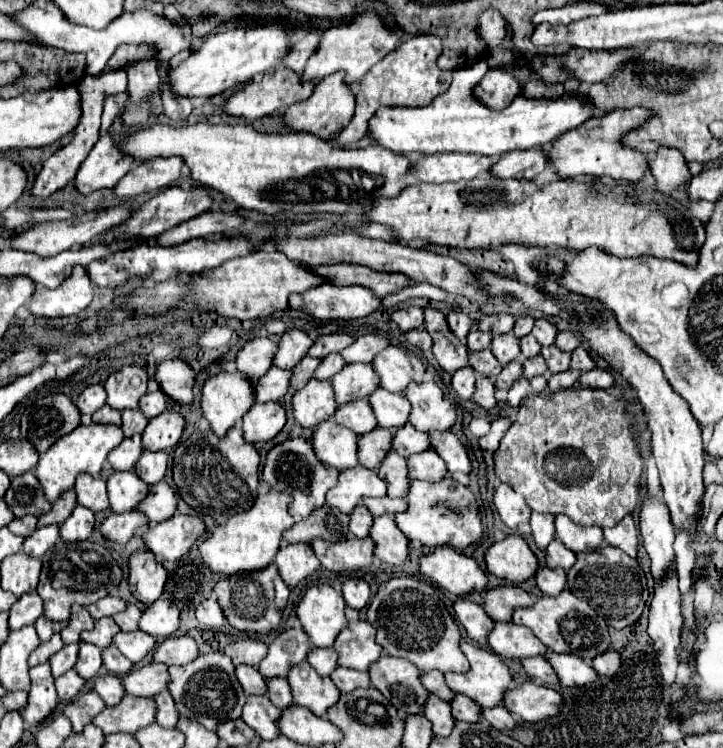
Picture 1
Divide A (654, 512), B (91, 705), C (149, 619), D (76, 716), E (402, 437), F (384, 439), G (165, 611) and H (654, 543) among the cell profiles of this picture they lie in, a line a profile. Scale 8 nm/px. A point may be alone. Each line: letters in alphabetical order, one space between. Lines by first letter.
A H
B D
C G
E
F

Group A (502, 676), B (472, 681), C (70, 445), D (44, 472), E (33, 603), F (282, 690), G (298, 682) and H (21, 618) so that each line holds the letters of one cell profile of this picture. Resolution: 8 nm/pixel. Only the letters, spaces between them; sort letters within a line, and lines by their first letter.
A B
C D
E H
F
G

